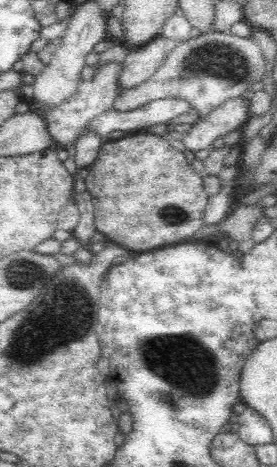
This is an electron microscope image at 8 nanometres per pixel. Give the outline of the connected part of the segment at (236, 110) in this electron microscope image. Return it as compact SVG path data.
M242 95L222 101L222 104L191 126L190 131L183 136L184 145L193 154L211 148L217 139L222 139L237 128L244 129L251 117L248 105Z

